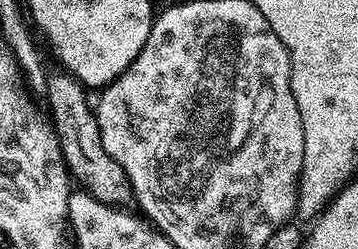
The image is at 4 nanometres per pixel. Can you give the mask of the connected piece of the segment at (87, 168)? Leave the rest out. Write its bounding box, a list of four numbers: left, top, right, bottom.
[45,74,130,204]

